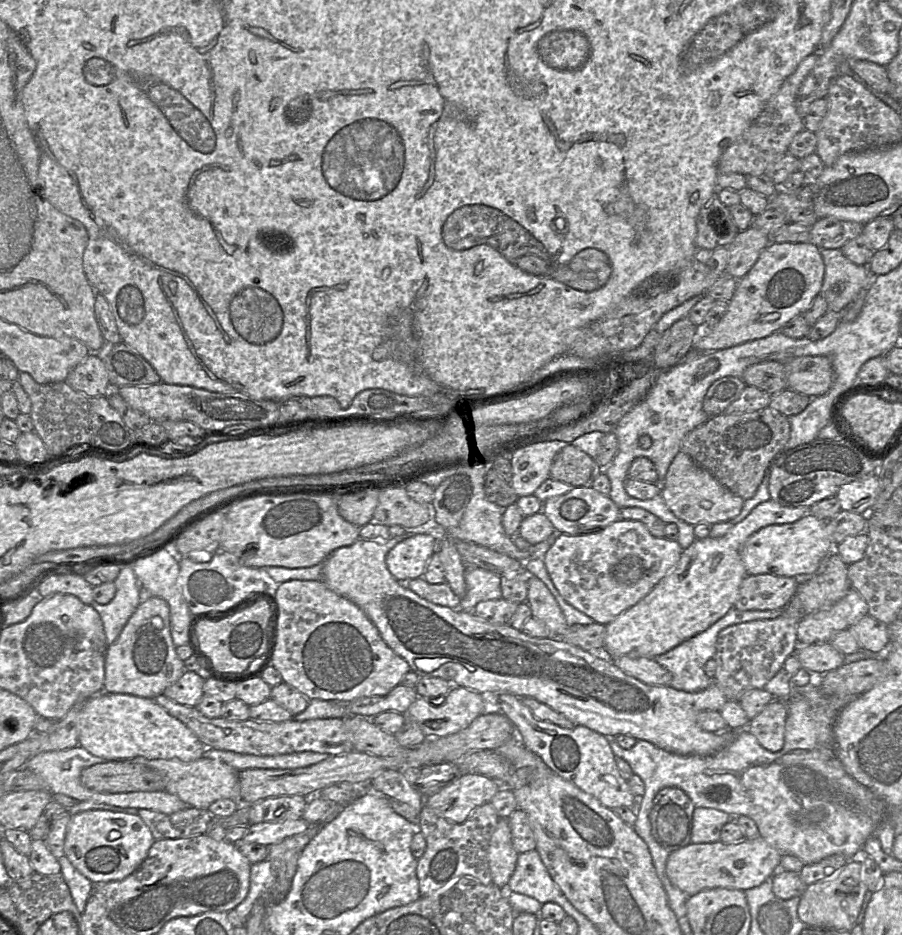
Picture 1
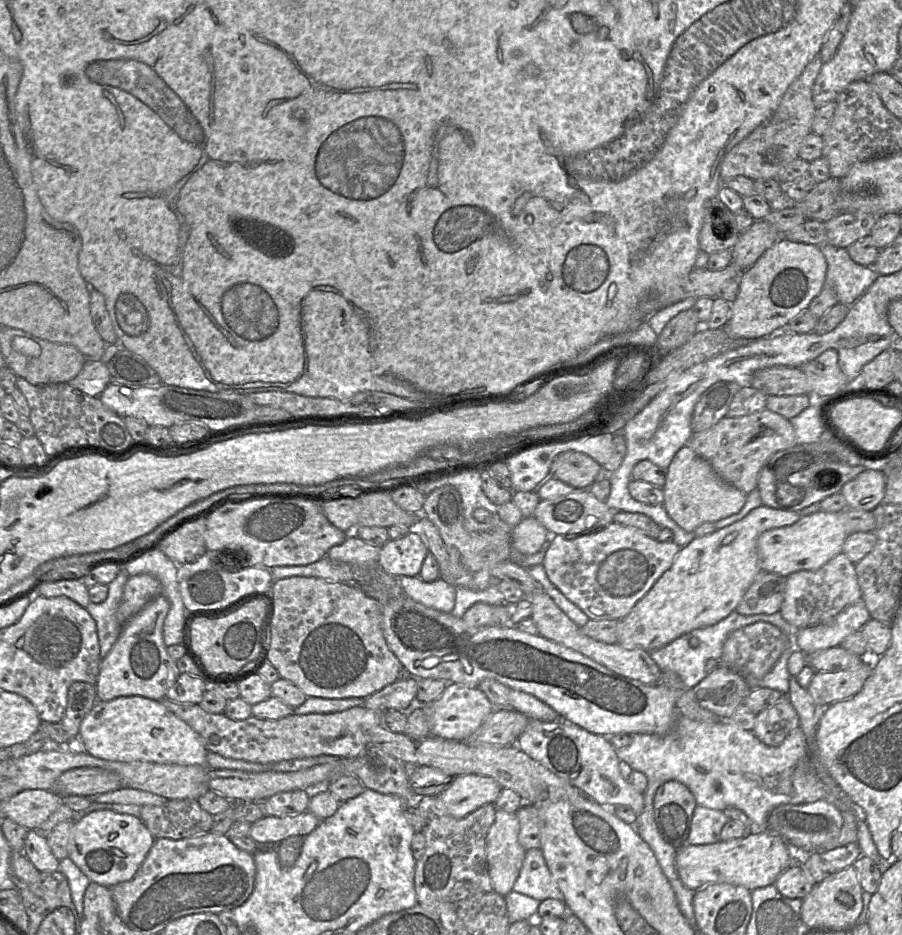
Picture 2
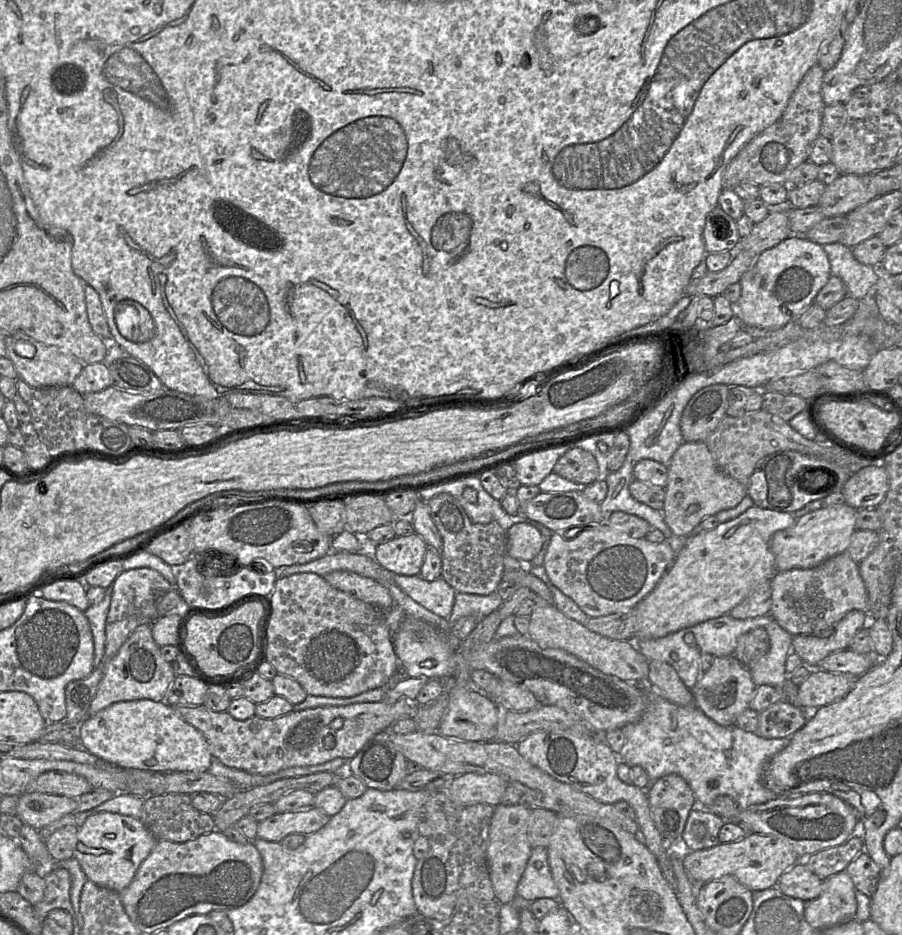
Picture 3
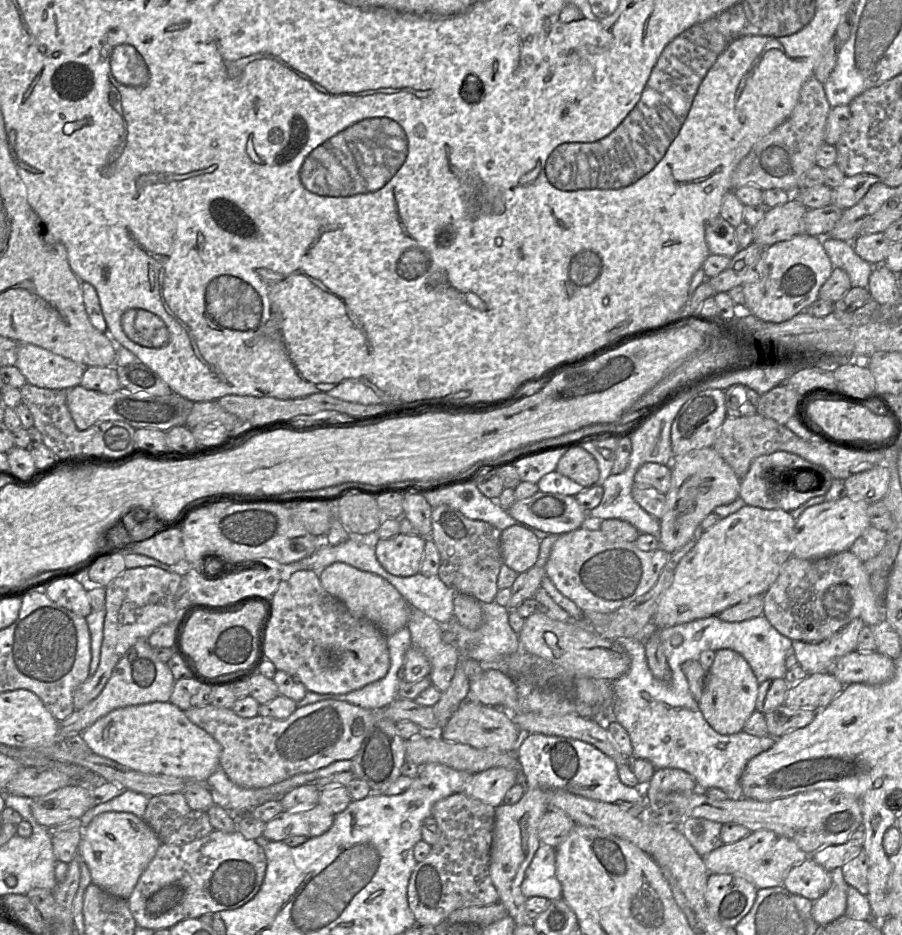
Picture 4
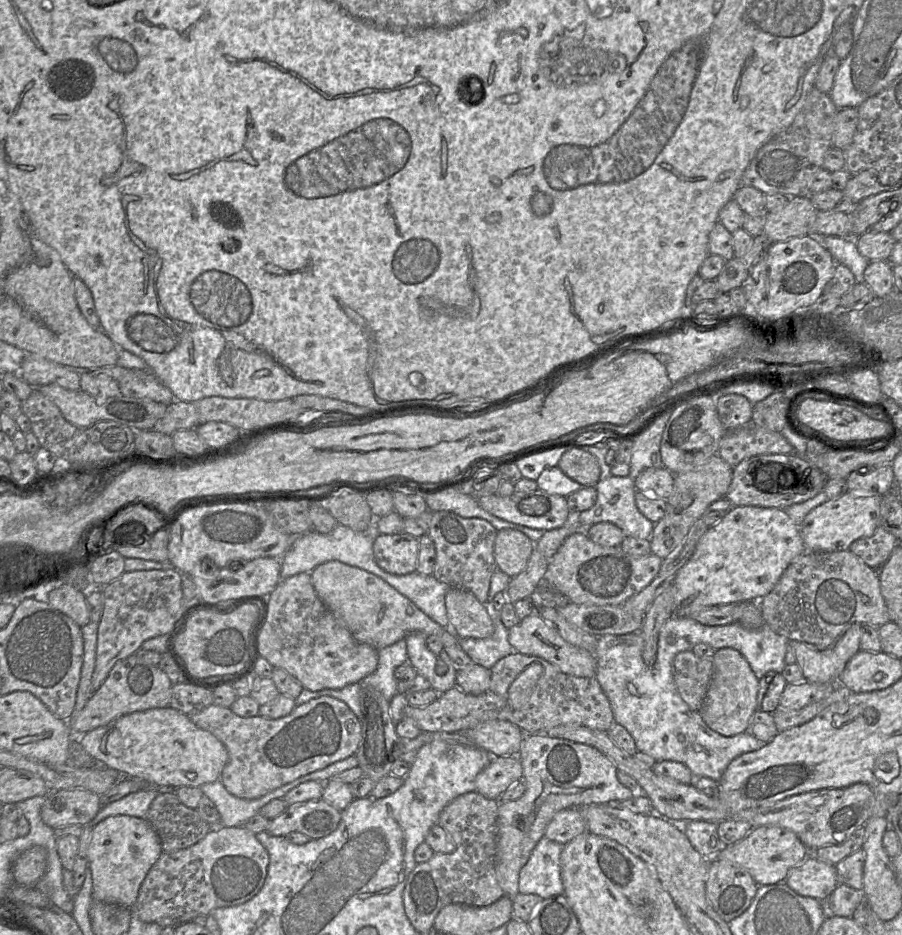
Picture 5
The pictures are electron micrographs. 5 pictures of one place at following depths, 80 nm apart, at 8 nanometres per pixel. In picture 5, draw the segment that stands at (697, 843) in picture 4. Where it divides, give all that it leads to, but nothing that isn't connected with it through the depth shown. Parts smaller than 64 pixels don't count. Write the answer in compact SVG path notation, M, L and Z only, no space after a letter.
M692 820L679 824L693 848L702 856L712 858L723 848L716 822Z

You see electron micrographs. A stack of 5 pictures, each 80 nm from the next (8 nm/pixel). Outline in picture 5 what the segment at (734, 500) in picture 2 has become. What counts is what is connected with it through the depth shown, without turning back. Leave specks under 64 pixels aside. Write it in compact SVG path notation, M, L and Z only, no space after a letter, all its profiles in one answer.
M715 454L691 471L673 474L674 487L671 496L666 499L666 513L655 524L650 537L652 554L665 559L683 544L693 523L709 510L713 502L726 496L732 481L732 470L733 467Z

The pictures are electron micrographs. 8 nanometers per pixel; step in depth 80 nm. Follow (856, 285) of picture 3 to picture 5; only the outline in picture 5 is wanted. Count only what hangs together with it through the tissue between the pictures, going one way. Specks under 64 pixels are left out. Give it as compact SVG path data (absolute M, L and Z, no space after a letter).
M826 236L820 240L837 264L843 264L851 270L856 283L864 282L864 271L870 261L859 253L854 238Z

